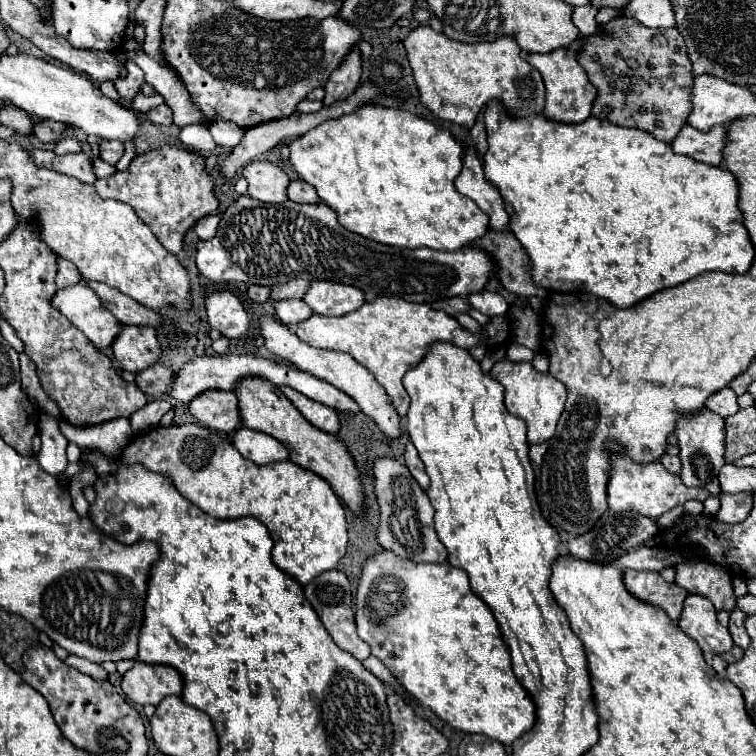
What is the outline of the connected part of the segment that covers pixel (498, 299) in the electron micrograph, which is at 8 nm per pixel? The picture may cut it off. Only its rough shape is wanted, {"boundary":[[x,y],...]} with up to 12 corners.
{"boundary":[[490,291],[472,293],[470,305],[488,317],[508,313],[502,295]]}

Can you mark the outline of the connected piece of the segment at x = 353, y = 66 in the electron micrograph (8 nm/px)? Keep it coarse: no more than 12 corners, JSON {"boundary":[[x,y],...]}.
{"boundary":[[356,47],[324,85],[324,107],[352,95],[362,61]]}

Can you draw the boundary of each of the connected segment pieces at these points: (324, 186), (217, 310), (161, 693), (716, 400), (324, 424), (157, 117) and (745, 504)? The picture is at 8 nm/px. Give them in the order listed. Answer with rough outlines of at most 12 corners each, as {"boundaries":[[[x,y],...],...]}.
{"boundaries":[[[364,105],[290,145],[340,225],[458,251],[490,229],[464,147]],[[230,291],[206,297],[212,329],[238,341],[250,321]],[[136,661],[122,691],[136,705],[158,705],[182,693],[170,665]],[[726,387],[706,401],[720,417],[738,413],[736,393]],[[280,387],[294,407],[318,429],[340,431],[338,413],[306,395]],[[164,103],[148,111],[156,125],[172,125],[172,109]],[[720,493],[720,523],[742,523],[752,509],[750,493]]]}

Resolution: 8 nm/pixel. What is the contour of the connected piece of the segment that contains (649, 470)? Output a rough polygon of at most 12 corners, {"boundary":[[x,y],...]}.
{"boundary":[[612,451],[608,505],[656,519],[710,493]]}

